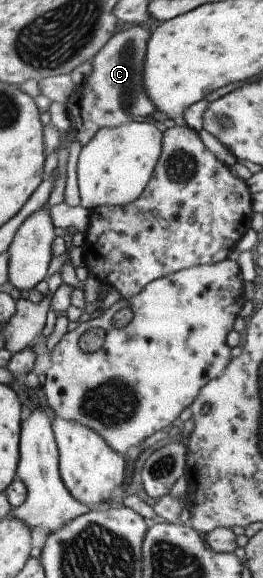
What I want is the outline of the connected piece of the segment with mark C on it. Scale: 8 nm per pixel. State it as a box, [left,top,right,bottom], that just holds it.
[65,26,155,145]

